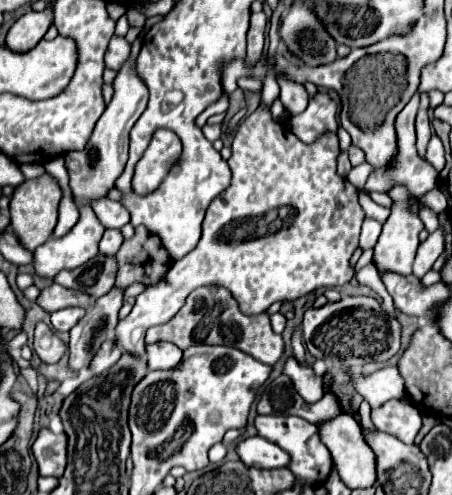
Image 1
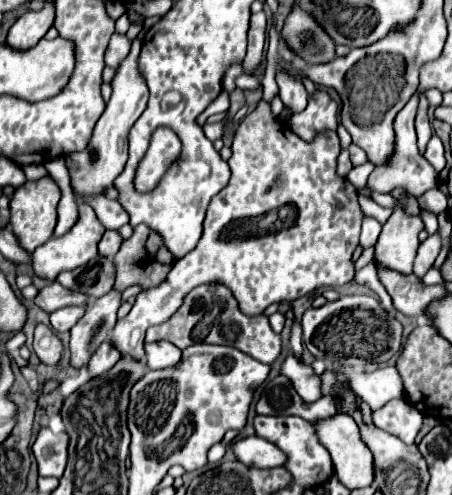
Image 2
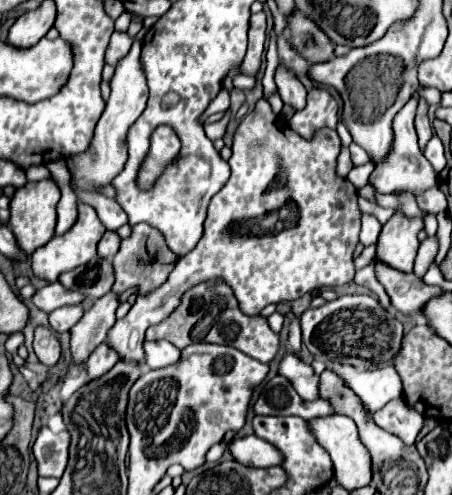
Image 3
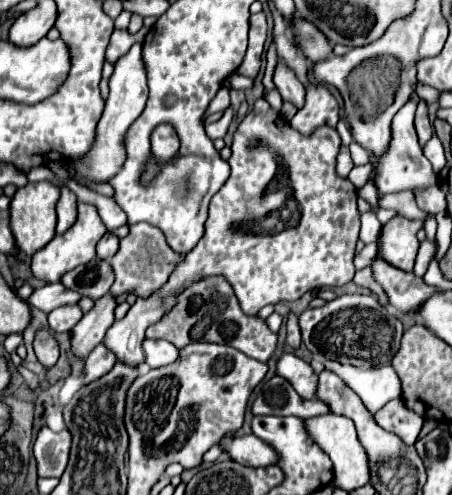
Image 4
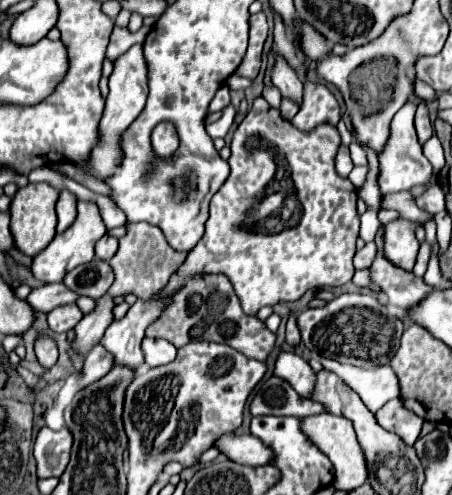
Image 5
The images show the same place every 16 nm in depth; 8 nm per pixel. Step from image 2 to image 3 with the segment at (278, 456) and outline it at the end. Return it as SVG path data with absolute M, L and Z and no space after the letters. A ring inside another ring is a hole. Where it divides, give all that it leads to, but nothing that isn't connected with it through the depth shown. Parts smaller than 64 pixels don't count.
M236 436L232 440L222 440L222 444L234 456L234 460L244 466L270 468L282 462L280 452L272 448L272 444L260 440L258 436L242 436L242 438Z

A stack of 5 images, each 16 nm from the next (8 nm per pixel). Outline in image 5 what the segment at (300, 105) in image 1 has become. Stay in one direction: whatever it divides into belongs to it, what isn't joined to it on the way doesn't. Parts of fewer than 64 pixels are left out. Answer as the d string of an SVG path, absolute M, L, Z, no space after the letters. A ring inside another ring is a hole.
M276 52L276 62L272 66L270 78L272 78L272 84L282 92L282 96L292 98L298 104L302 104L302 88L304 86L302 86L300 78L298 78L296 70L278 52Z

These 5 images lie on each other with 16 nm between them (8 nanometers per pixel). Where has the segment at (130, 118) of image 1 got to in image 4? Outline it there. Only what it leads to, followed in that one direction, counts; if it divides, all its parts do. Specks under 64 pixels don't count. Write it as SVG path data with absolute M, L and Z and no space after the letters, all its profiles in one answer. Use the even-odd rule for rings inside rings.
M134 44L114 64L114 74L110 76L110 94L108 94L106 108L98 124L96 144L90 148L90 152L82 160L76 160L76 162L68 160L68 164L74 166L84 178L92 178L96 182L108 182L114 176L114 172L120 170L120 164L124 162L124 144L120 144L120 140L124 138L124 132L130 128L136 116L140 116L140 112L144 110L146 98L148 98L148 84L146 84L146 66L142 60L142 44Z

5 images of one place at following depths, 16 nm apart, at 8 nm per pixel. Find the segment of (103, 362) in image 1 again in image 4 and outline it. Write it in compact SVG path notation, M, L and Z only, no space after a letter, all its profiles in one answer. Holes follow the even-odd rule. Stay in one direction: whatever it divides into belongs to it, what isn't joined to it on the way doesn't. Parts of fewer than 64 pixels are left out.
M98 344L84 360L84 382L82 384L90 384L102 378L106 372L112 370L112 366L114 366L112 352L108 352L102 344Z

